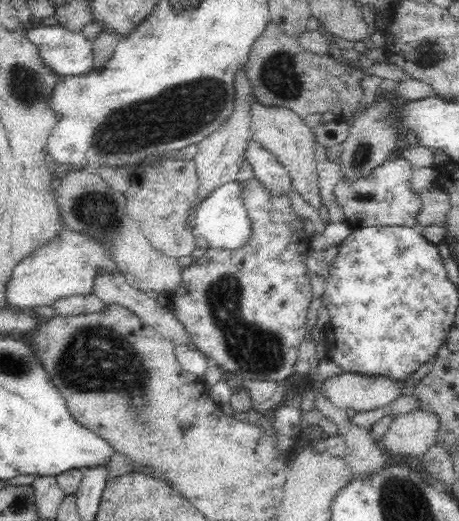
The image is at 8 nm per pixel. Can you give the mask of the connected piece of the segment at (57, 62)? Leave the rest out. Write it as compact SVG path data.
M61 25L39 26L32 29L24 29L24 31L27 39L37 47L37 53L39 53L45 68L60 77L85 74L95 69L92 41L86 39L81 31L67 30Z

